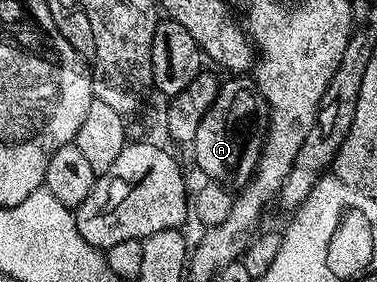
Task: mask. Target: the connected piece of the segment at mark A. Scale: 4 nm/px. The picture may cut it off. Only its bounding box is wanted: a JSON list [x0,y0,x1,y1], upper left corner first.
[190,75,268,191]

